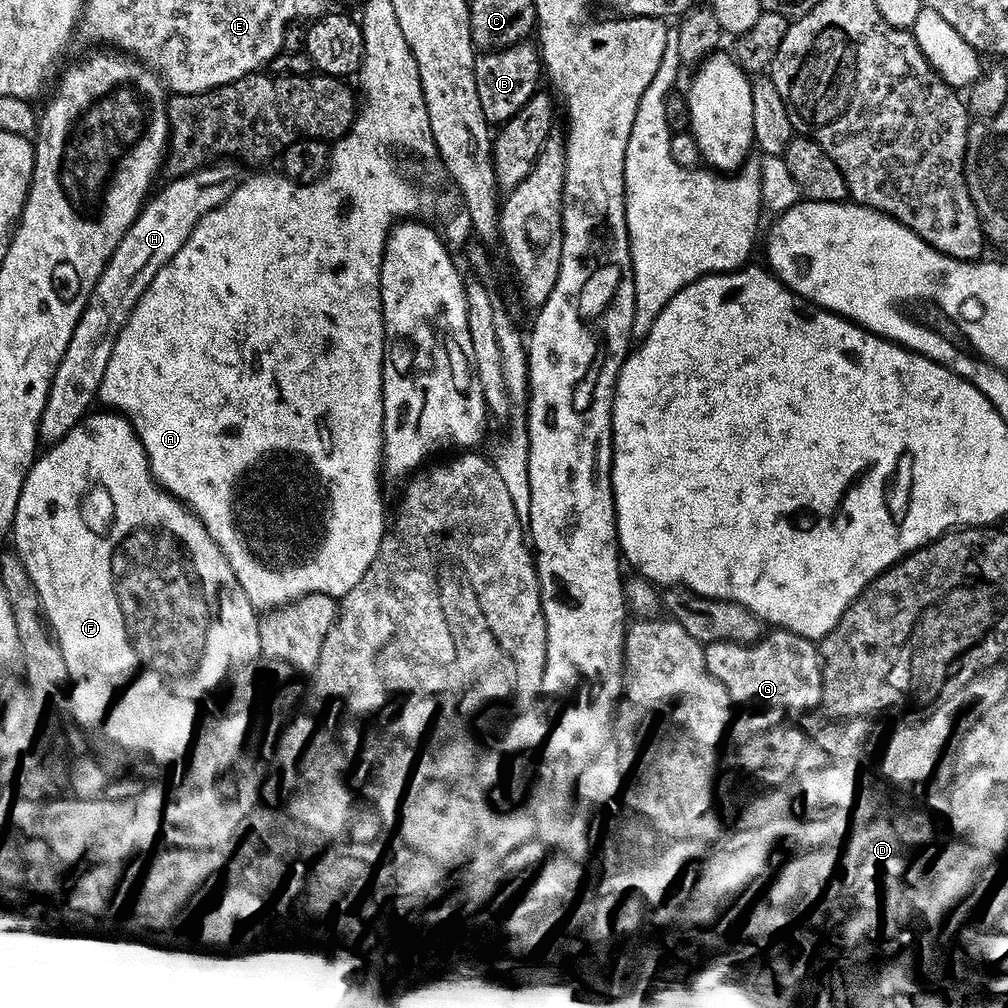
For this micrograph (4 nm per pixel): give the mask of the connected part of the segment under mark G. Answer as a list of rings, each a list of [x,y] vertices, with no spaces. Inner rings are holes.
[[[772,630],[753,644],[714,642],[704,645],[704,657],[710,674],[722,682],[733,705],[744,711],[745,722],[756,734],[781,727],[787,716],[800,716],[820,704],[820,649],[798,634]]]

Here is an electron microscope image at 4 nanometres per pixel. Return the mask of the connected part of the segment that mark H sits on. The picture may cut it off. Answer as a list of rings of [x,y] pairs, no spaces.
[[[225,158],[206,168],[199,168],[196,172],[169,179],[169,184],[161,192],[153,191],[144,201],[140,217],[128,227],[122,242],[118,242],[114,254],[106,262],[78,318],[78,326],[74,326],[74,334],[70,334],[66,354],[62,354],[58,370],[54,370],[46,406],[40,419],[39,439],[45,445],[57,444],[74,425],[89,415],[93,407],[91,404],[97,403],[100,383],[106,374],[114,342],[126,326],[134,306],[140,301],[150,282],[154,282],[158,270],[162,270],[162,266],[166,266],[166,262],[174,258],[182,242],[190,238],[196,223],[210,210],[224,204],[226,198],[230,198],[242,179],[239,167],[241,168],[239,163]]]

